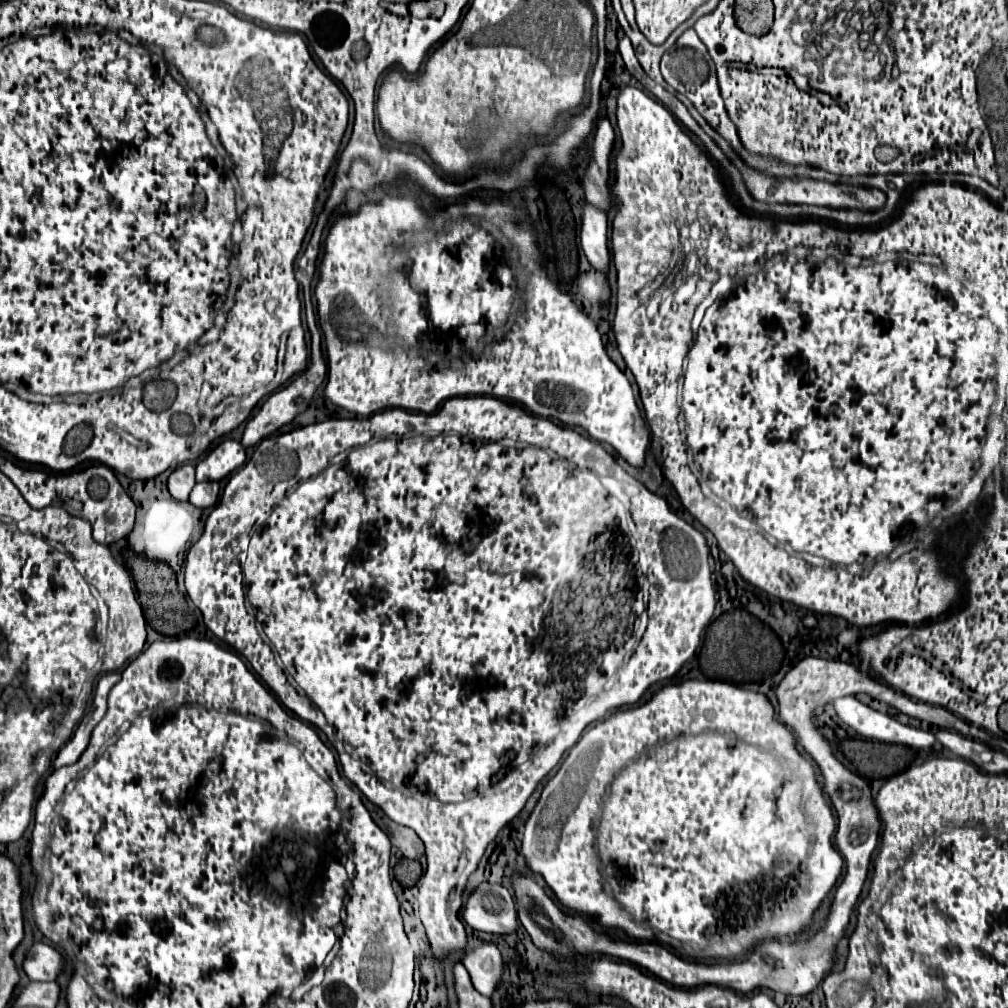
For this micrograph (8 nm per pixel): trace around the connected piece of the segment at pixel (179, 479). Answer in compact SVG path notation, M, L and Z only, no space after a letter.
M184 464L184 466L176 468L168 478L168 490L180 502L188 500L194 484L196 484L196 480L194 480L194 466L192 464Z

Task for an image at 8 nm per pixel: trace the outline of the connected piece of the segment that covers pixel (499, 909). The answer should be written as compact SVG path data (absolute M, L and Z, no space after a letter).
M480 884L468 898L464 920L488 934L512 934L520 928L512 894L500 884Z

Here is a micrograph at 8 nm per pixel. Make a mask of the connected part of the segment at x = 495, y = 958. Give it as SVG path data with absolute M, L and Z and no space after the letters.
M482 944L472 954L462 958L462 964L470 972L474 988L482 996L492 996L504 974L504 958L494 944Z

